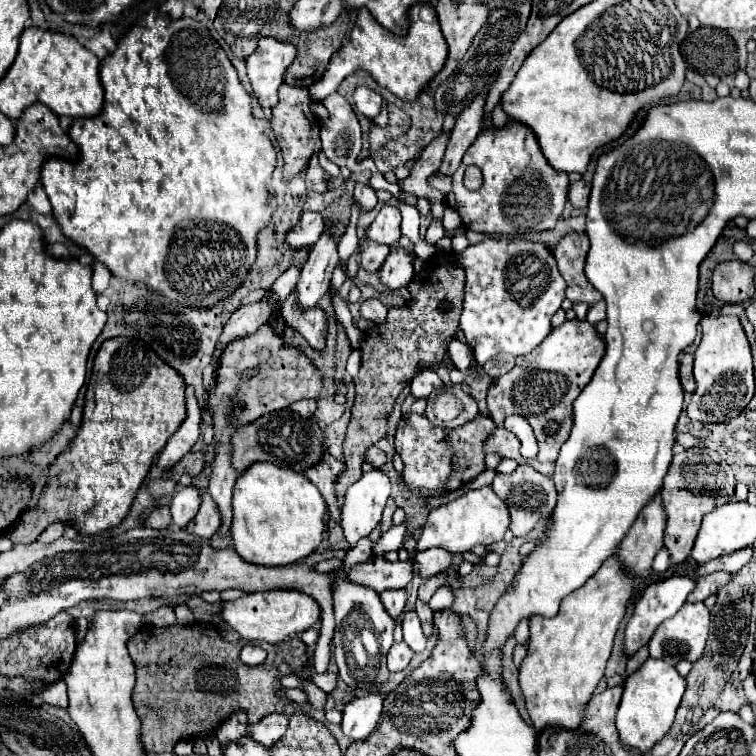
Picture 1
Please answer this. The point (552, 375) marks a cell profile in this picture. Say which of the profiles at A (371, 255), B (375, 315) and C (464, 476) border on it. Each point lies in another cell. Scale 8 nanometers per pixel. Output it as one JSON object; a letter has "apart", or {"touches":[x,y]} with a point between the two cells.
{"A":"apart","B":"apart","C":{"touches":[490,433]}}

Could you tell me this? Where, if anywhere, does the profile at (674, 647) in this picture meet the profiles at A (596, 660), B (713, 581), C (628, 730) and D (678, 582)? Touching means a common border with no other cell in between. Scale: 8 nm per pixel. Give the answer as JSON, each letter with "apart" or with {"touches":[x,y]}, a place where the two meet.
{"A":"apart","B":{"touches":[694,602]},"C":{"touches":[662,659]},"D":{"touches":[663,621]}}

